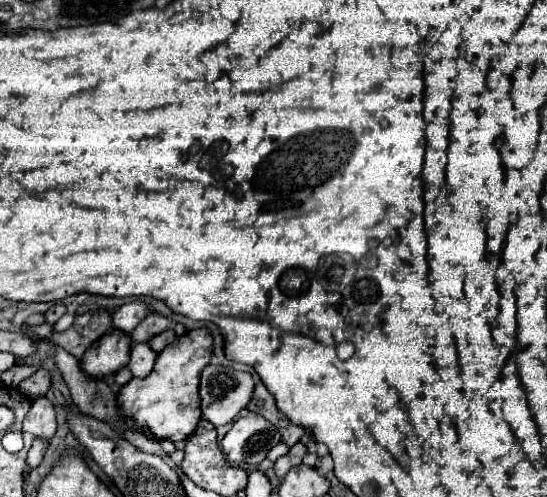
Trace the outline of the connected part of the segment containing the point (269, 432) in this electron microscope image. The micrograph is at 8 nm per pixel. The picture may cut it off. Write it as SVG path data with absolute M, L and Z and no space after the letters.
M247 412L235 420L231 430L223 436L221 446L231 464L241 466L241 462L245 462L257 466L279 440L281 434L271 422L265 422L259 414Z

